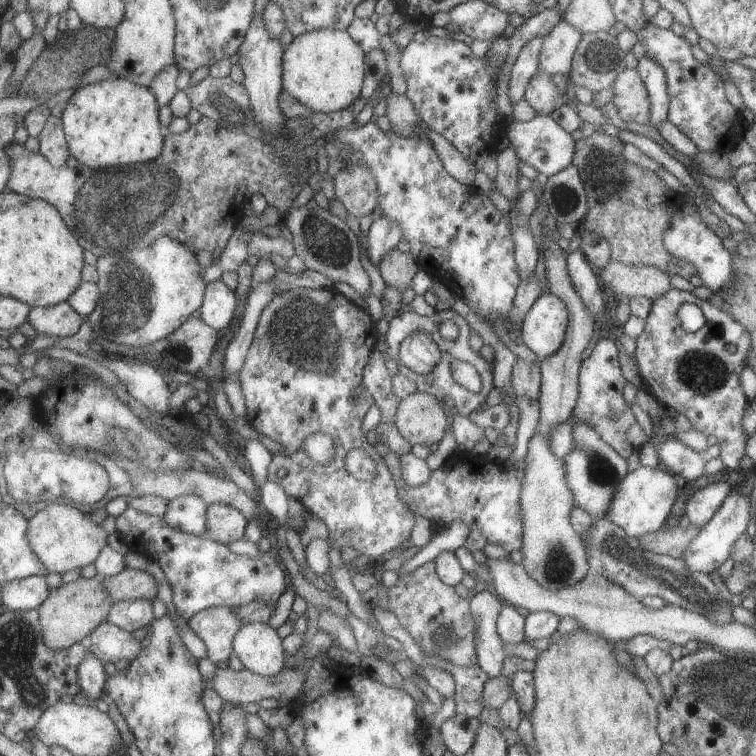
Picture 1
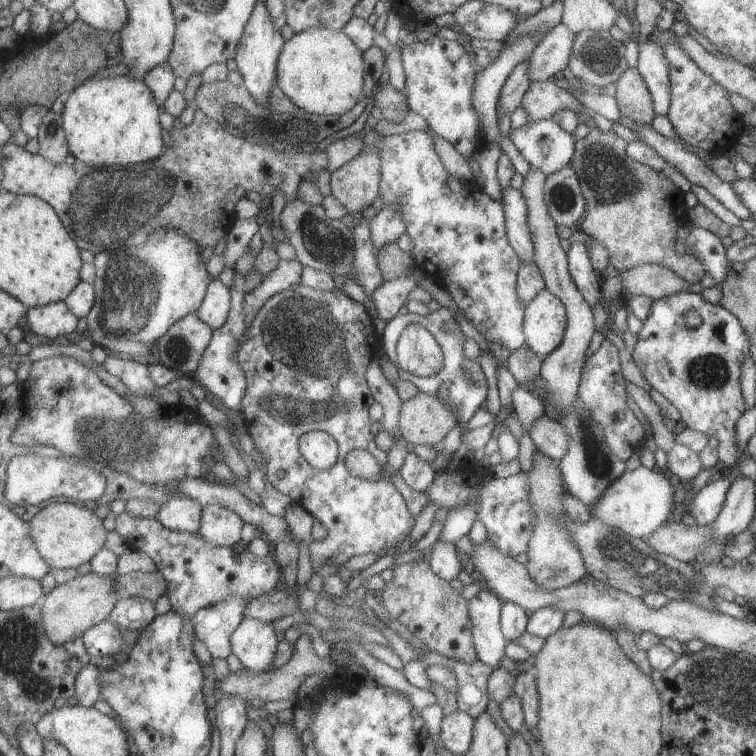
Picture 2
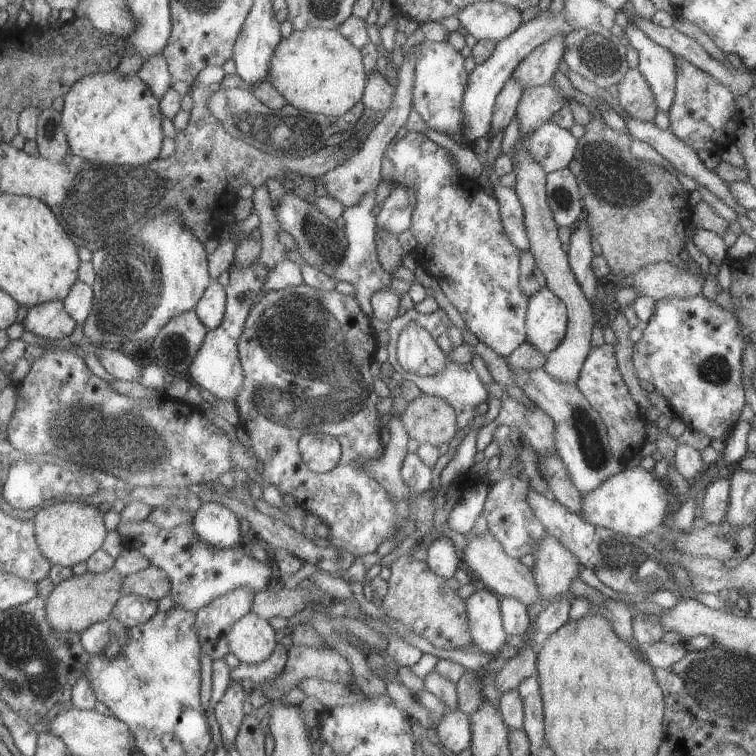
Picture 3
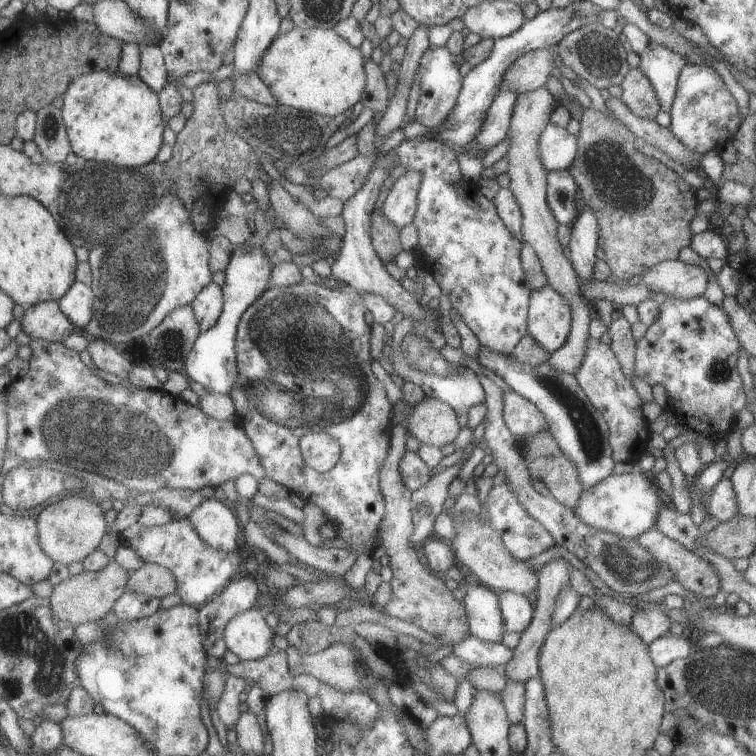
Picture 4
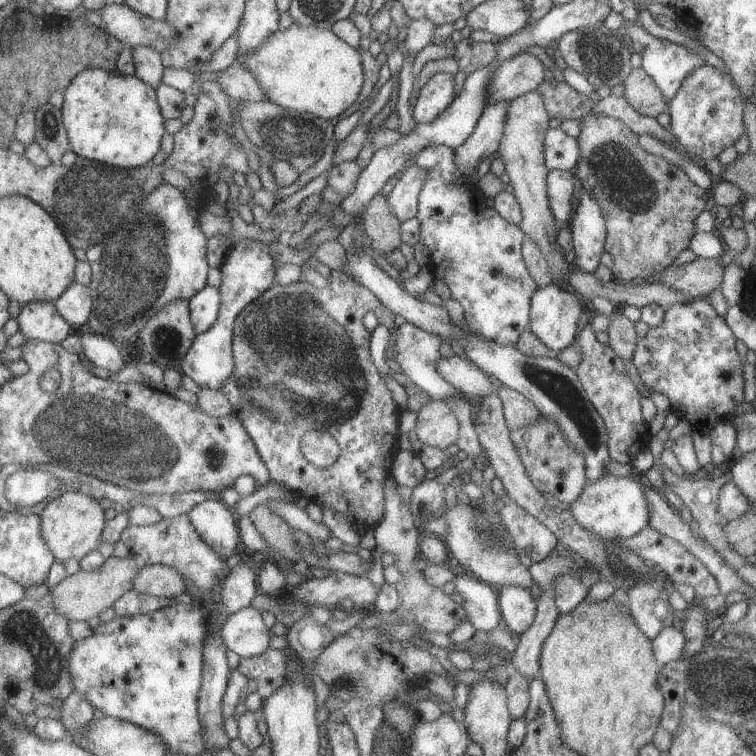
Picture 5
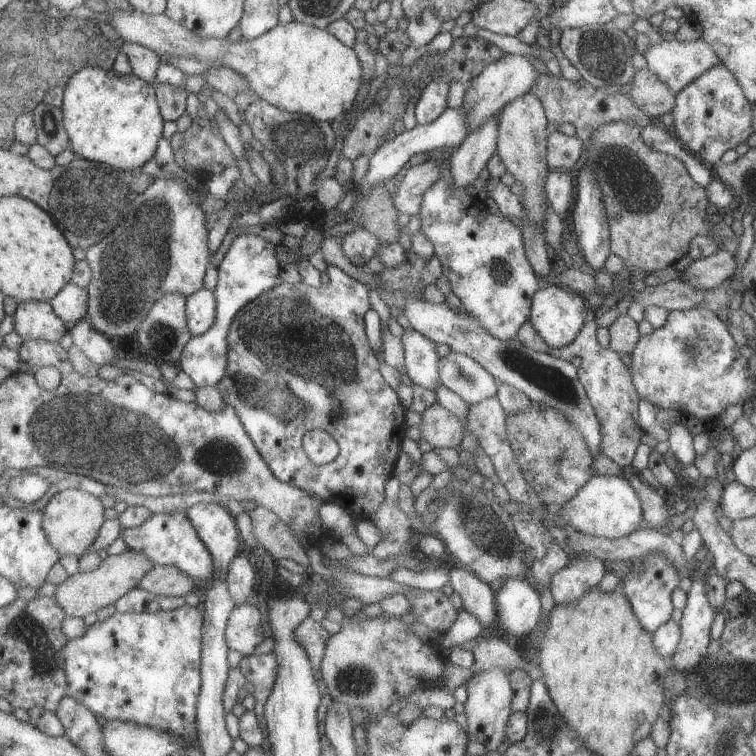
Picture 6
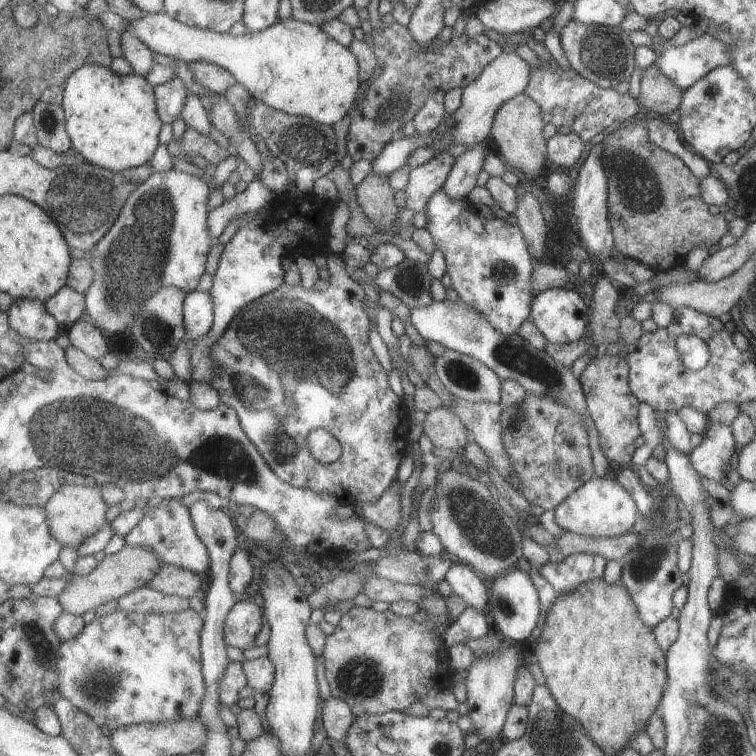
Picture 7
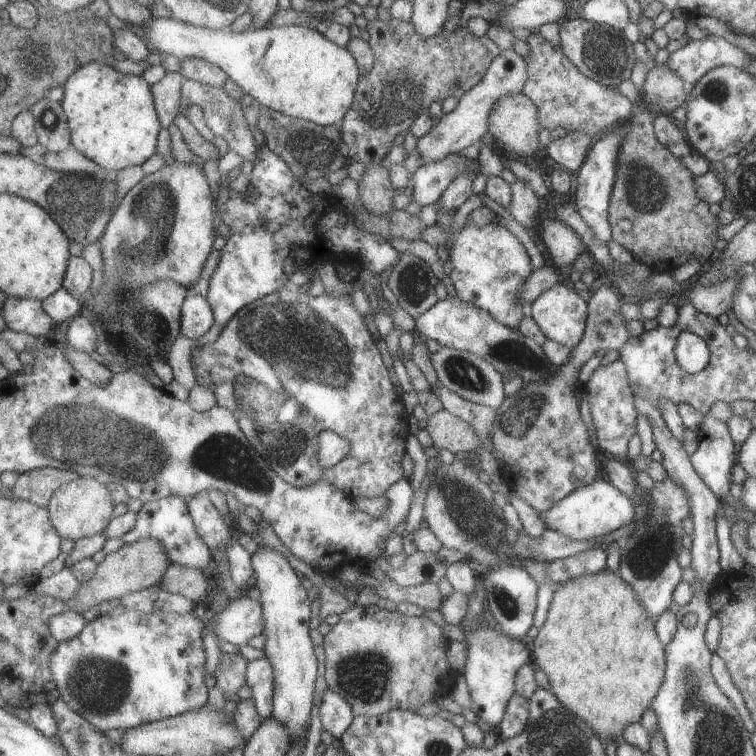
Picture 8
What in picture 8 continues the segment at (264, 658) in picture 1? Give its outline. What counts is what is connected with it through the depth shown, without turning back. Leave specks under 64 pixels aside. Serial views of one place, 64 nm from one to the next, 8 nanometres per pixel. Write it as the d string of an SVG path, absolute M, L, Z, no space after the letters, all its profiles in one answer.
M247 595L233 599L210 627L221 639L234 645L249 644L251 638L264 634L265 619L262 601Z

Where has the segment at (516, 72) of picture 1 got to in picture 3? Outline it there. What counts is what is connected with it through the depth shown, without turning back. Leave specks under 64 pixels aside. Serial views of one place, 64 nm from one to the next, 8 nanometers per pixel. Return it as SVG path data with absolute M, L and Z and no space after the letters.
M507 79L505 81L503 88L501 88L499 94L495 97L493 103L490 133L488 134L489 140L495 136L496 132L505 129L514 117L522 90L516 80Z

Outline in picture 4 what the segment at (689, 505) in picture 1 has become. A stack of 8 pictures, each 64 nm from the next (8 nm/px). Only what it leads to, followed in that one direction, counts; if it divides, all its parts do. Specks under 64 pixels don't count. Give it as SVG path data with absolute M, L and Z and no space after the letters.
M723 476L709 491L708 507L709 516L719 522L728 521L738 512L737 499L732 489L732 482Z

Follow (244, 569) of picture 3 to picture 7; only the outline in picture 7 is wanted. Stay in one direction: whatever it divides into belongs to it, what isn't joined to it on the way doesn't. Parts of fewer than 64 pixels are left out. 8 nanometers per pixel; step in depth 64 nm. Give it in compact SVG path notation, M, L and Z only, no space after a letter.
M177 498L165 499L158 503L144 503L143 518L139 524L125 537L127 544L138 547L151 547L165 565L177 565L187 570L191 569L197 574L210 572L212 558L210 549L198 535L197 528L190 513L190 508Z

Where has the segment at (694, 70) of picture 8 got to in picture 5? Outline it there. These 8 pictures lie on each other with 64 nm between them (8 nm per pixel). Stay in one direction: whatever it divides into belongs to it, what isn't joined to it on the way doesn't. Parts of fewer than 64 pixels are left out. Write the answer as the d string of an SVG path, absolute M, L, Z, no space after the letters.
M636 25L626 29L625 38L631 46L632 52L641 55L641 68L653 79L653 82L660 88L662 95L667 100L673 98L687 74L691 74L693 69L706 64L697 52L693 52L693 50L683 45L655 38L649 35L641 26Z

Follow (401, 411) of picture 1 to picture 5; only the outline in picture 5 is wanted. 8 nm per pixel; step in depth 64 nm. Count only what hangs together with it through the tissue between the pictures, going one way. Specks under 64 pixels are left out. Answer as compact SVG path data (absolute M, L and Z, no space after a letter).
M431 400L419 412L414 431L425 445L445 452L457 440L457 420L442 400Z

